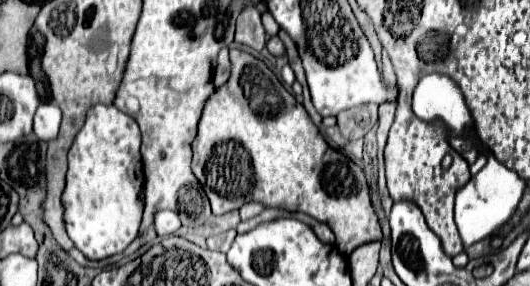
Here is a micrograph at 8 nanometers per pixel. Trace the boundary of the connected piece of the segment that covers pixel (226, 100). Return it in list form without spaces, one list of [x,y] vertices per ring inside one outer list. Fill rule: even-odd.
[[[231,49],[231,77],[205,103],[199,133],[193,141],[193,173],[211,201],[213,215],[241,209],[251,201],[291,213],[301,211],[327,223],[337,237],[337,249],[345,255],[351,255],[351,251],[363,243],[383,239],[383,231],[371,205],[365,171],[355,161],[327,145],[305,107],[295,101],[263,61],[249,53]]]

